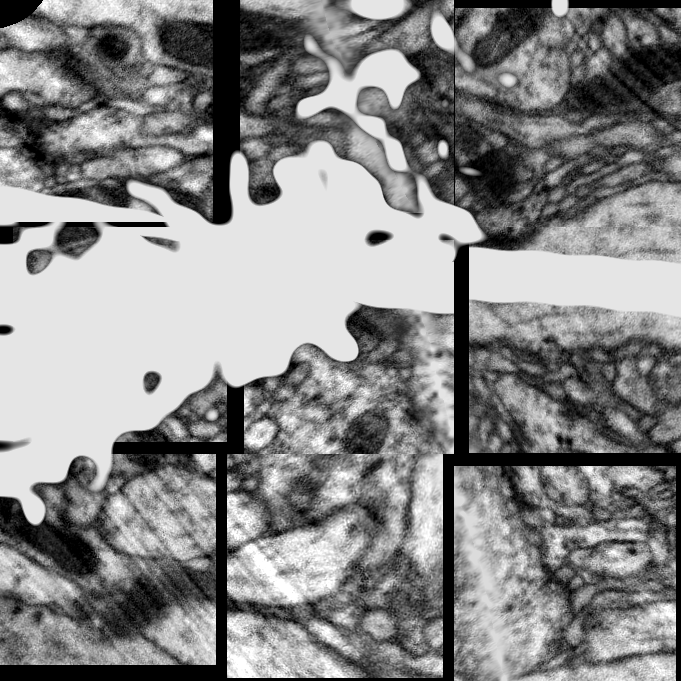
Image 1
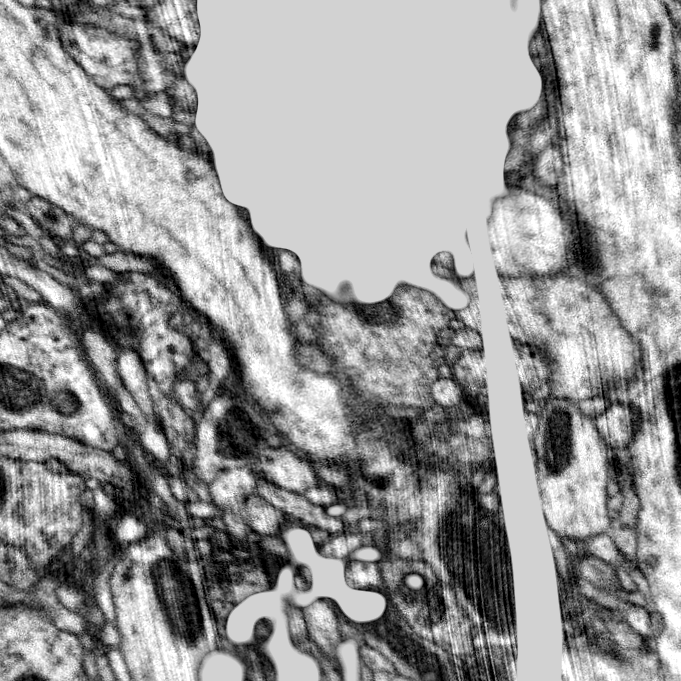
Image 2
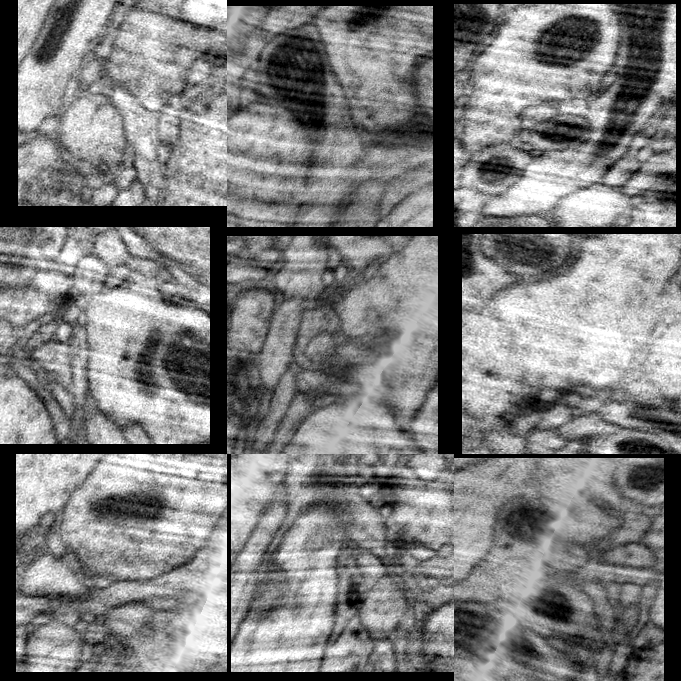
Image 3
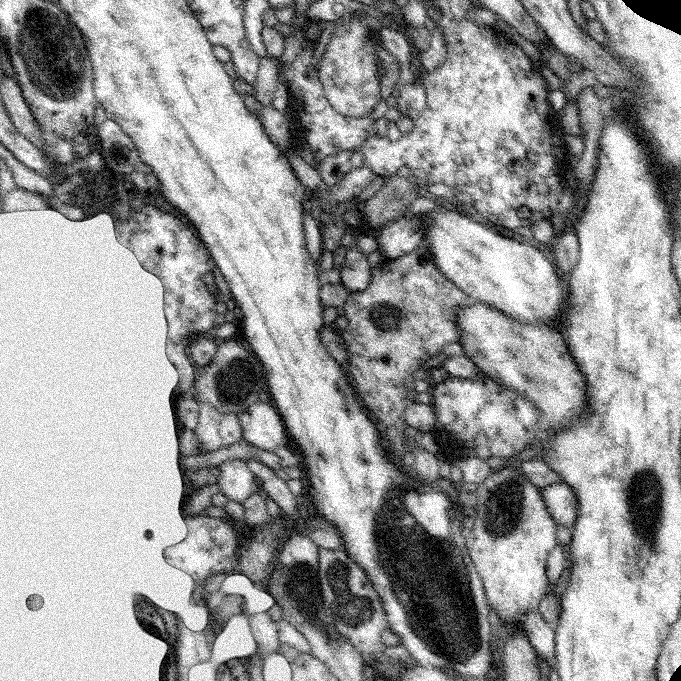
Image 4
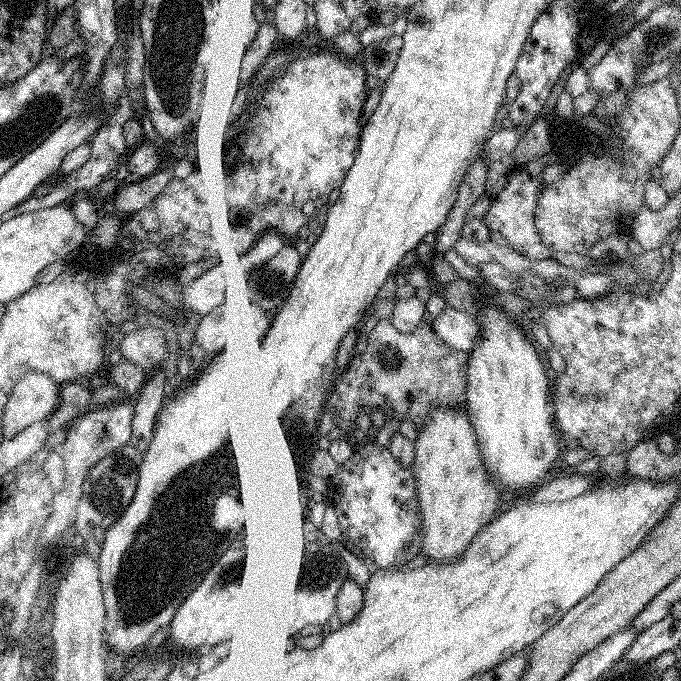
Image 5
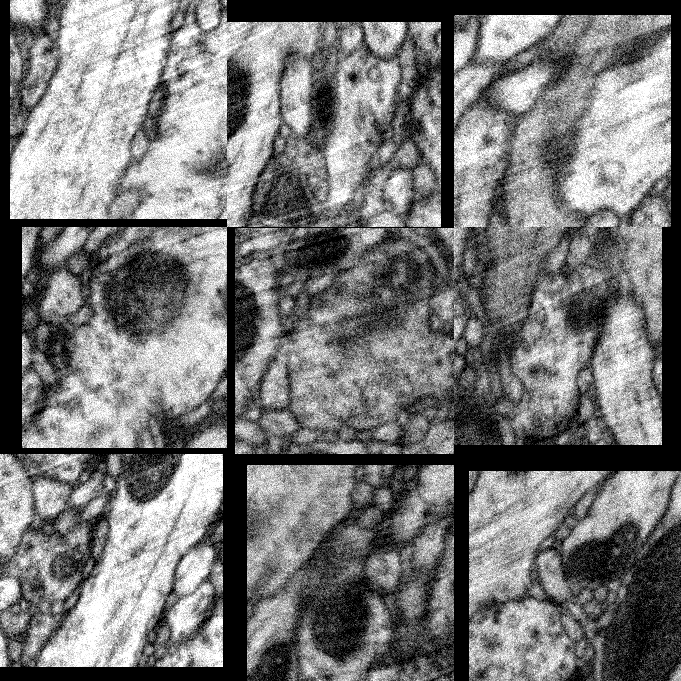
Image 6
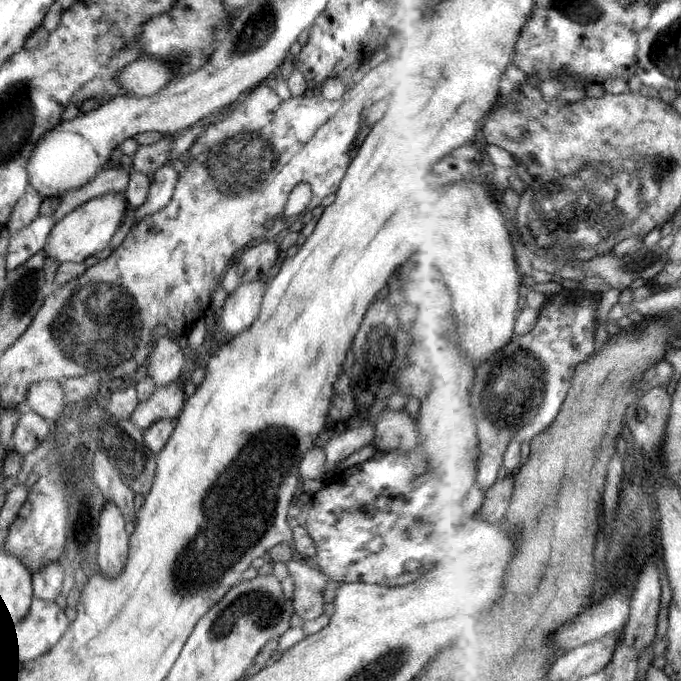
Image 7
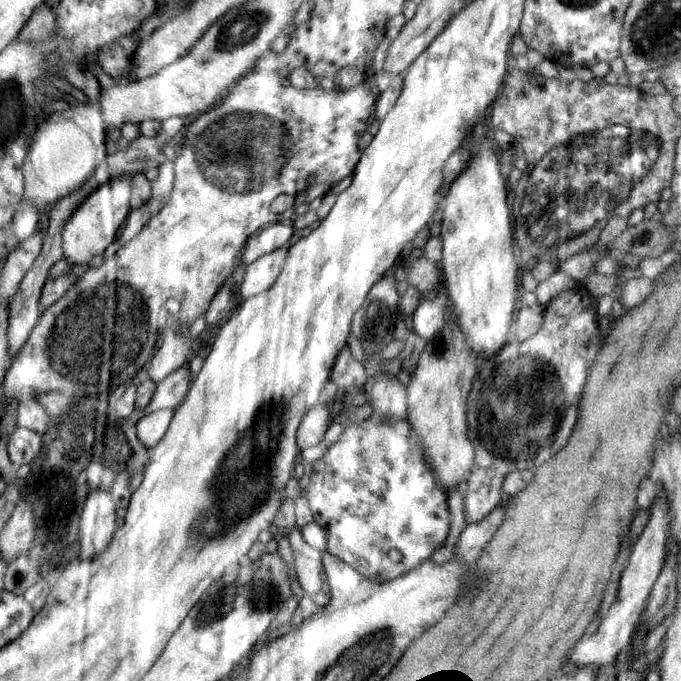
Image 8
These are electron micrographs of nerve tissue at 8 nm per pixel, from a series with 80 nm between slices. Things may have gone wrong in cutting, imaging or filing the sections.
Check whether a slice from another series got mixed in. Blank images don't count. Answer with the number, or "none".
3

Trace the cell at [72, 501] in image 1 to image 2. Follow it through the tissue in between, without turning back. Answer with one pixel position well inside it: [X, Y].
[616, 424]

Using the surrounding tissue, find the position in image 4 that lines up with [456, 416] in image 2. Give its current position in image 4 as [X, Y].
[422, 444]

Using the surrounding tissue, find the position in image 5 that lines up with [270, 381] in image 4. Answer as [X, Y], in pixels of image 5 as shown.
[282, 313]

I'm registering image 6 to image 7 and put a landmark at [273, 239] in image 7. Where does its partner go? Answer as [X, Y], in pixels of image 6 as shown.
[171, 645]

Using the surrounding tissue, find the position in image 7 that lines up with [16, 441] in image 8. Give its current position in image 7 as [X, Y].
[24, 423]

